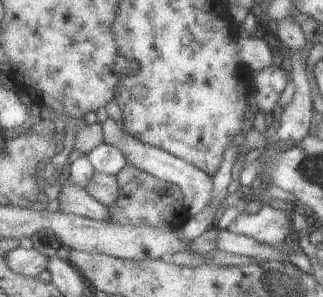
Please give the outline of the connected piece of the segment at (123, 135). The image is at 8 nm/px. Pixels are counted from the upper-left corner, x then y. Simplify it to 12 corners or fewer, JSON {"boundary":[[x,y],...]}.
{"boundary":[[111,117],[104,142],[154,177],[177,185],[187,215],[212,199],[212,174],[134,139]]}

